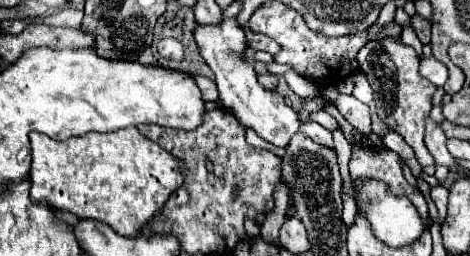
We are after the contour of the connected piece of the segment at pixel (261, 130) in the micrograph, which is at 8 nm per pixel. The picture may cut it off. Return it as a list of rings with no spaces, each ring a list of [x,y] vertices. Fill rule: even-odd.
[[[235,18],[225,20],[219,26],[201,26],[197,24],[195,28],[195,40],[201,48],[201,56],[209,64],[209,68],[215,74],[215,84],[219,90],[219,98],[223,100],[225,108],[243,124],[251,126],[257,136],[263,140],[285,148],[291,140],[293,134],[297,134],[299,128],[299,116],[297,112],[283,102],[283,96],[277,92],[267,92],[261,88],[257,82],[257,74],[251,64],[243,60],[243,52],[247,48],[245,44],[245,34],[239,28],[239,22]]]

